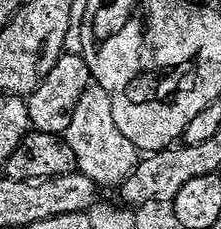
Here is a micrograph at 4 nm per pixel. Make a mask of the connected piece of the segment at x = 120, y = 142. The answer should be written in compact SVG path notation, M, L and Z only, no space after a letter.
M96 85L87 86L83 93L79 93L79 101L75 101L75 105L69 111L63 138L69 147L69 154L76 170L98 185L120 184L121 180L133 172L139 158L139 148L127 141L123 133L119 133L115 119L111 117L111 103L107 93Z

